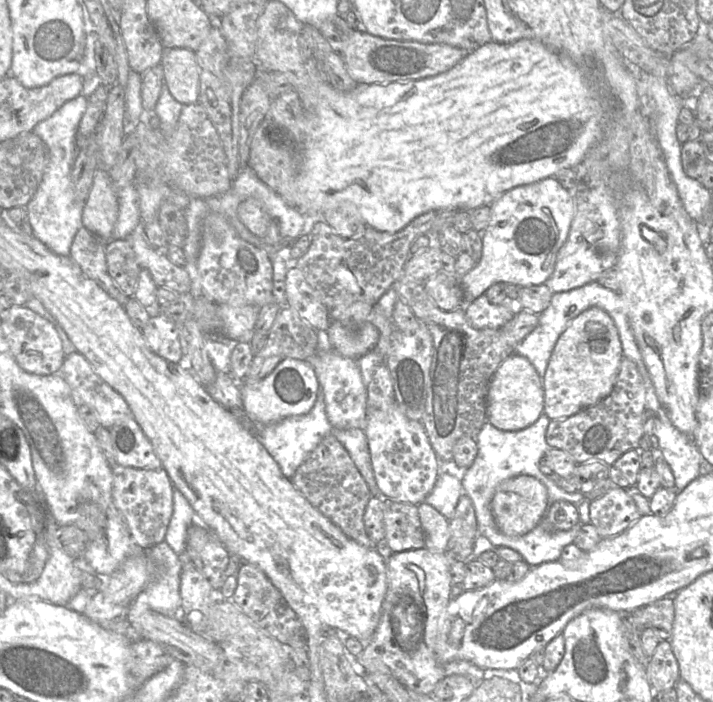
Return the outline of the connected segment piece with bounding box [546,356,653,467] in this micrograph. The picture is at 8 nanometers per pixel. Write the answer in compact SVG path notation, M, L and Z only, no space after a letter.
M623 356L617 382L609 396L564 419L551 420L546 432L549 448L568 452L577 464L601 461L612 466L625 452L637 449L645 420L653 415L646 399L645 380L637 365Z

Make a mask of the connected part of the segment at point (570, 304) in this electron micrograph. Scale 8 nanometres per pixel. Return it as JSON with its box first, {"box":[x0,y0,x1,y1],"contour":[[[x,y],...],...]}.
{"box":[514,282,614,379],"contour":[[[591,282],[570,291],[554,293],[548,308],[538,315],[539,321],[536,328],[517,345],[514,353],[527,358],[543,379],[560,336],[572,320],[585,310],[591,307],[603,309],[602,306],[588,306],[588,304],[591,297],[602,298],[605,297],[604,295],[614,295],[614,291],[597,282]]]}

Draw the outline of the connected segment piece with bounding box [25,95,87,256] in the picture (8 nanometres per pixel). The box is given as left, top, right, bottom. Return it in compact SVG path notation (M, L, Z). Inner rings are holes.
M79 95L64 103L32 130L47 145L50 159L36 193L25 207L27 221L32 228L32 235L61 256L70 255L75 234L83 227L82 213L85 201L80 200L74 191L71 171L78 153L76 134L86 107L87 97Z

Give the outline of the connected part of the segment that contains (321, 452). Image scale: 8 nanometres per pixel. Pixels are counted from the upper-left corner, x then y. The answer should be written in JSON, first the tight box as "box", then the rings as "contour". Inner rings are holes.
{"box":[290,435,375,549],"contour":[[[328,435],[320,441],[290,480],[309,503],[339,527],[349,539],[365,548],[375,549],[363,521],[370,500],[369,488],[347,450],[333,435]]]}

